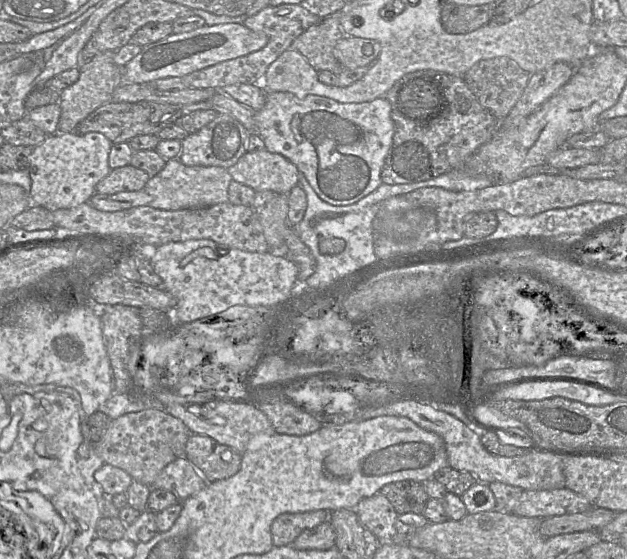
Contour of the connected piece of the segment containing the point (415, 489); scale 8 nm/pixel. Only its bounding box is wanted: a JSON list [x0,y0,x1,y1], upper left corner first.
[379,480,429,515]

